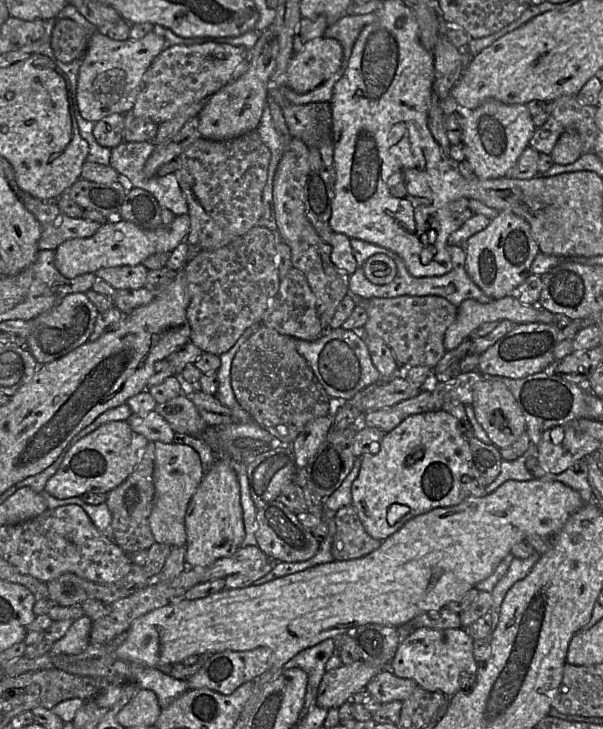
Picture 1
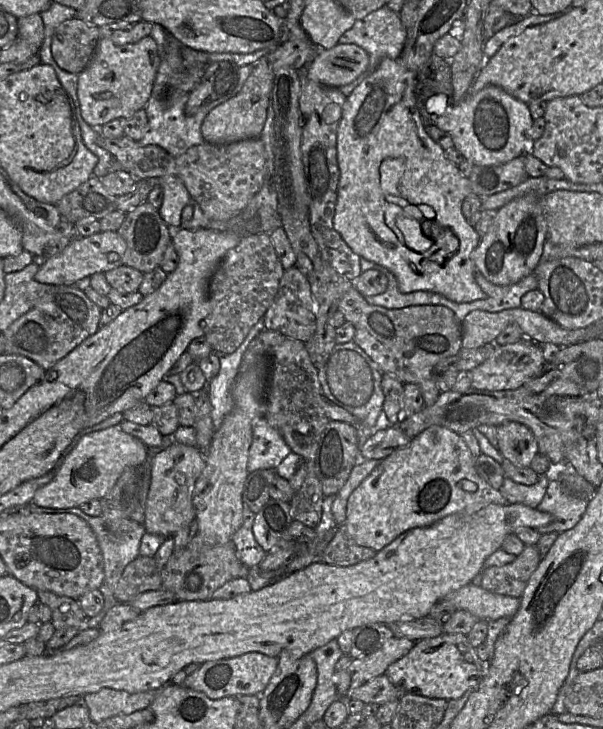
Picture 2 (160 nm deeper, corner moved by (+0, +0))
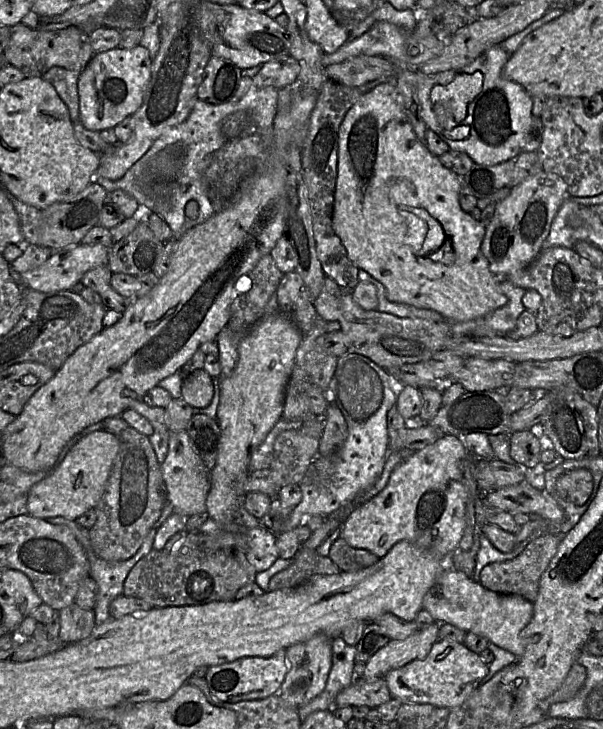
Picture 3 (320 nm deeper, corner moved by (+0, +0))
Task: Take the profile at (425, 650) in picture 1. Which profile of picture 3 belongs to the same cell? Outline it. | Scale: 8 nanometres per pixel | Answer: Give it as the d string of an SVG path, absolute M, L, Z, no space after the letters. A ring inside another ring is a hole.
M438 640L424 659L391 670L385 675L385 681L392 697L402 704L431 704L453 709L461 706L471 696L487 674L488 665L464 643Z

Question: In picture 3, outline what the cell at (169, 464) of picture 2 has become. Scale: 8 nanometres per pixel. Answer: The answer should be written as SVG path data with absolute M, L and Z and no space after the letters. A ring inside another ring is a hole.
M186 430L169 434L168 454L161 464L166 486L166 500L173 506L173 512L191 517L206 511L206 498L210 490L210 474L199 455L193 450Z

